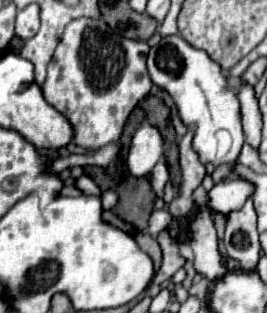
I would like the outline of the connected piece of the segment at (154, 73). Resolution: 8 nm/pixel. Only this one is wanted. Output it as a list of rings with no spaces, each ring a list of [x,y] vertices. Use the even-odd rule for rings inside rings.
[[[169,35],[163,37],[159,45],[151,47],[147,69],[151,81],[173,97],[183,123],[195,127],[193,149],[199,153],[201,163],[235,163],[245,143],[245,135],[241,127],[239,99],[221,67],[211,61],[205,51],[193,49],[181,35]]]

